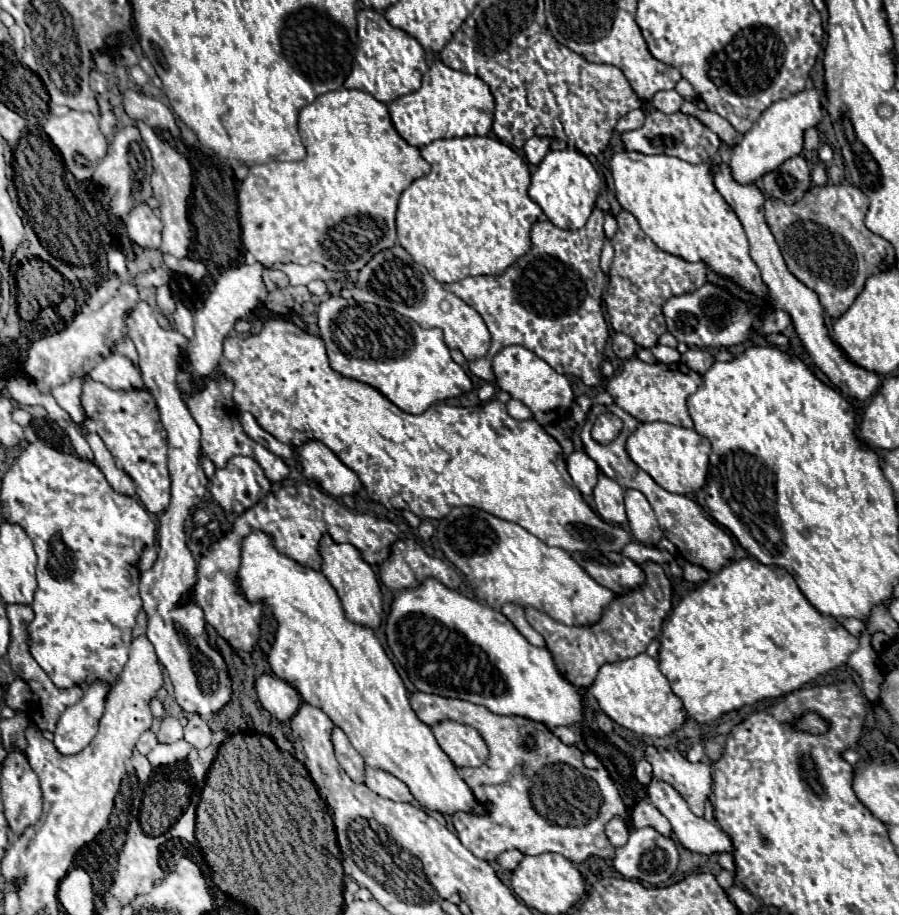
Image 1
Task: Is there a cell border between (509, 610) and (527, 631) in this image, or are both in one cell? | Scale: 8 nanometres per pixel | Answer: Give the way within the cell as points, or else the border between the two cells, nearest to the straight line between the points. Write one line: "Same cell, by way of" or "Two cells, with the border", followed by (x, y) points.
Same cell, by way of (519, 620)

